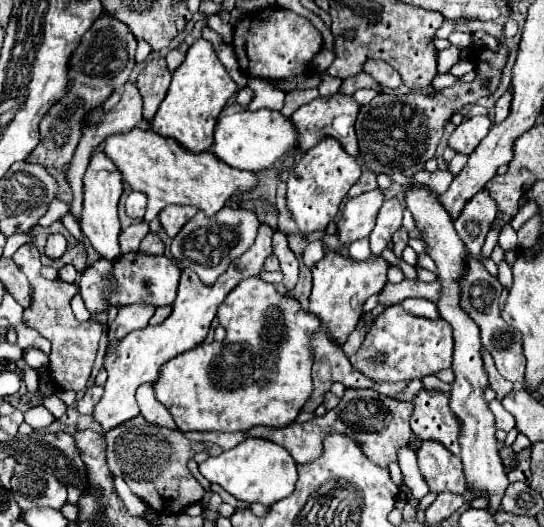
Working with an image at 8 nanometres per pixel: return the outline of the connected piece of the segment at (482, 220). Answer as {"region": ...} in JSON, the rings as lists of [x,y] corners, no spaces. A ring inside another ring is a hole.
{"region":[[[481,190],[475,198],[471,198],[471,202],[467,202],[459,218],[453,222],[459,238],[463,240],[465,248],[473,258],[479,258],[489,226],[495,220],[495,214],[495,200],[487,194],[487,190]]]}

